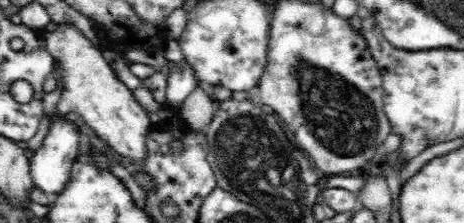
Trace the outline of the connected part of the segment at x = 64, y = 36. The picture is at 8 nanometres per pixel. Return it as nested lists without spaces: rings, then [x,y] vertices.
[[[63,23],[55,32],[47,30],[42,33],[48,52],[51,53],[53,59],[61,62],[61,68],[53,72],[52,76],[56,80],[61,77],[65,84],[63,84],[63,94],[57,104],[56,112],[42,118],[37,134],[27,142],[28,148],[37,150],[41,147],[51,126],[55,124],[55,120],[69,112],[75,112],[85,119],[87,125],[111,148],[115,156],[125,157],[131,165],[136,166],[135,172],[131,172],[131,175],[146,193],[147,198],[157,196],[158,188],[156,188],[154,178],[142,168],[144,160],[148,157],[147,138],[151,130],[147,112],[139,106],[132,91],[119,81],[107,62],[103,60],[101,50],[93,47],[91,41],[79,29],[71,23]]]

